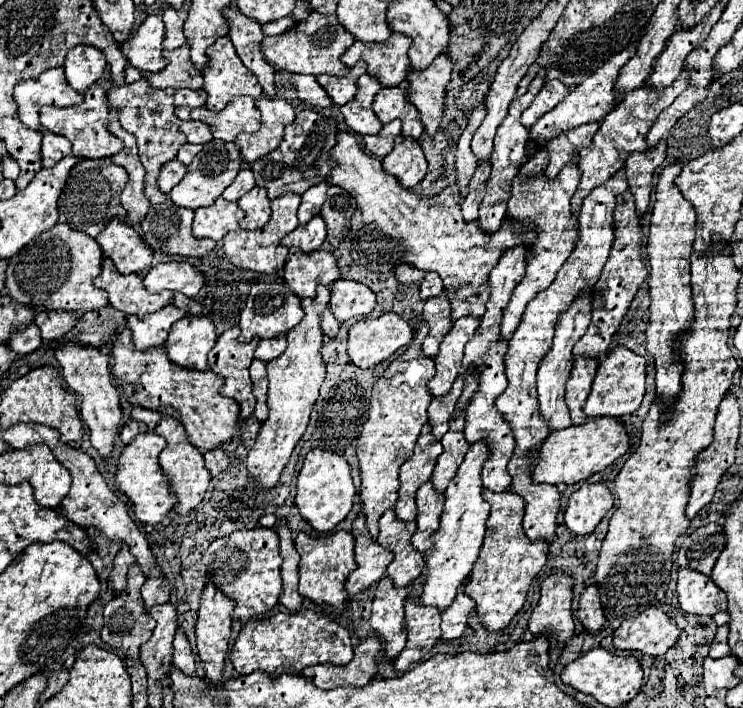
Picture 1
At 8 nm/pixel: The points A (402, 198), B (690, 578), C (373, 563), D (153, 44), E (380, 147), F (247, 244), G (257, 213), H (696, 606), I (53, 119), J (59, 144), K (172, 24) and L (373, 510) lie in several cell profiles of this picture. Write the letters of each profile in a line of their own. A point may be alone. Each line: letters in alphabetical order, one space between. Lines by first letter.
A
B H
C
D
E
F
G
I
J
K
L

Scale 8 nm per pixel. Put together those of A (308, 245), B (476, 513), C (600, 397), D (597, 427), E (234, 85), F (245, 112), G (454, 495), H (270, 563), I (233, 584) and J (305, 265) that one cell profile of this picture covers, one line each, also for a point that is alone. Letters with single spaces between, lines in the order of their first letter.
A
B G
C
D
E
F
H I
J

